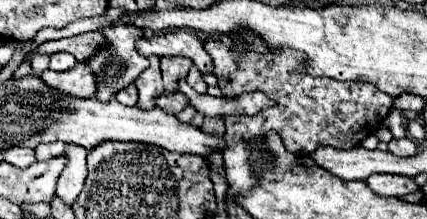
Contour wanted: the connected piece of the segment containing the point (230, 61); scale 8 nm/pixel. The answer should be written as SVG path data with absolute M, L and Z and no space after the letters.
M240 29L232 31L228 35L212 35L204 41L206 53L212 57L214 63L214 75L218 77L218 87L222 89L222 95L242 95L242 93L252 93L252 91L262 91L266 96L276 101L274 107L264 109L262 113L256 113L252 117L224 117L226 123L226 147L224 147L224 165L226 165L226 181L230 185L230 195L234 193L244 193L256 185L256 179L252 177L252 164L262 161L262 156L258 151L250 149L247 142L250 139L264 137L270 129L278 131L282 141L288 141L288 149L292 153L313 152L320 145L328 145L334 149L354 149L356 145L362 143L368 135L372 135L384 121L384 117L390 113L394 99L386 93L380 93L376 85L368 83L340 83L332 81L326 77L312 77L306 71L306 55L288 49L288 47L270 47L266 41L258 35L252 33L250 29Z

